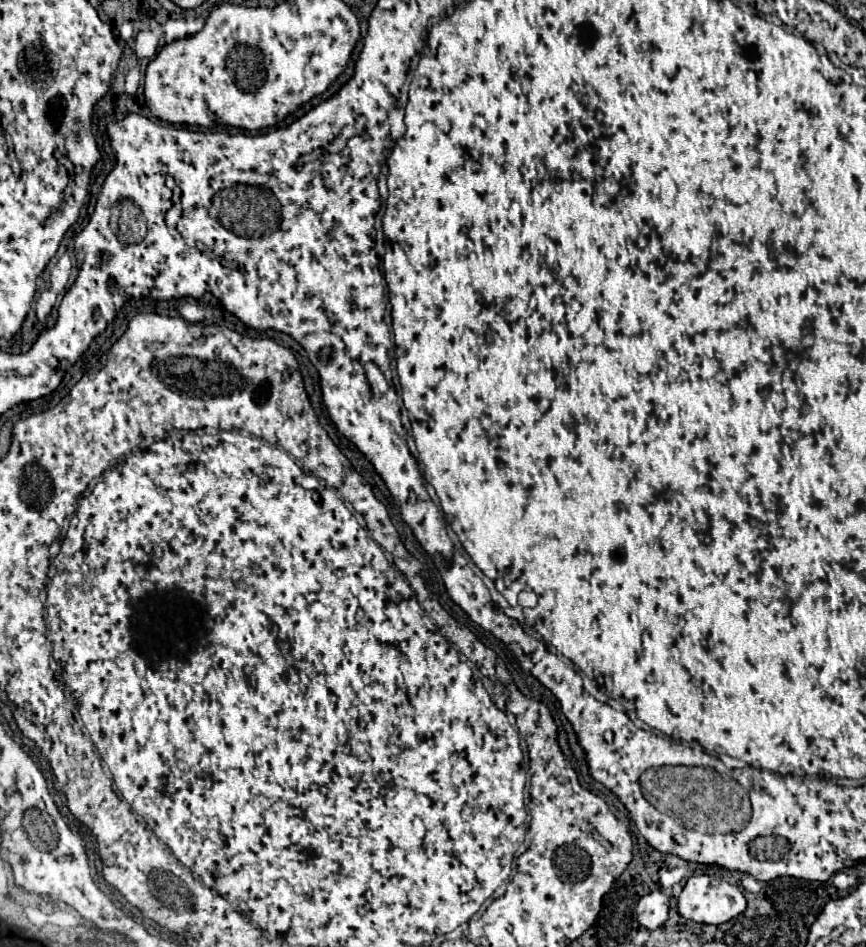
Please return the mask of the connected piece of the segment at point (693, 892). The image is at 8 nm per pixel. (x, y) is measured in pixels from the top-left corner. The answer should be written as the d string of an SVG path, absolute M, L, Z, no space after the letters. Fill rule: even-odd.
M693 876L683 886L677 910L687 920L717 926L745 910L745 896L739 886L715 876Z

